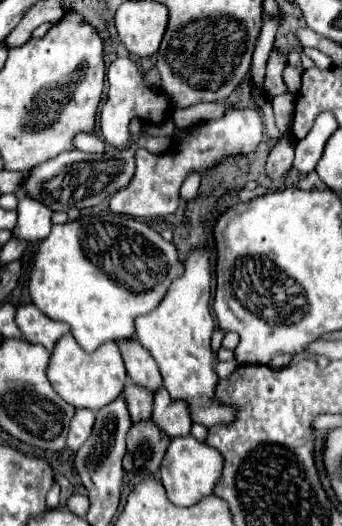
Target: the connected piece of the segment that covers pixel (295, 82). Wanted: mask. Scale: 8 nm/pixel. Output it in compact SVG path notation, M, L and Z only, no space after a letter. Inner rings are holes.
M289 62L285 64L285 70L283 70L283 78L285 78L285 84L287 84L287 88L289 88L289 92L291 92L293 96L299 92L301 74L303 74L303 70L299 70L299 68L291 66Z

